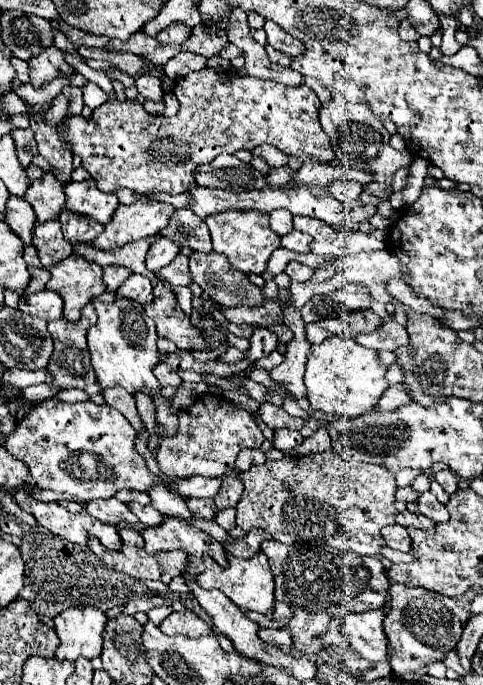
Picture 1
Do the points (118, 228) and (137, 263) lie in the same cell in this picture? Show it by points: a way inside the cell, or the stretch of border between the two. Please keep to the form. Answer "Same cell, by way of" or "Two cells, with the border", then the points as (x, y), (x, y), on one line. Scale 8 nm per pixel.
Two cells, with the border (90, 244), (93, 248), (97, 248), (97, 250), (108, 252), (113, 251), (115, 248), (123, 247), (125, 244), (157, 235)

